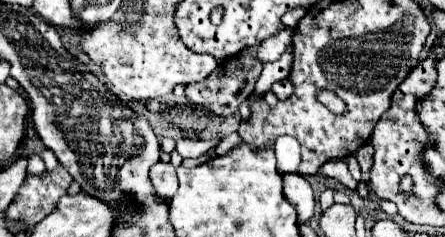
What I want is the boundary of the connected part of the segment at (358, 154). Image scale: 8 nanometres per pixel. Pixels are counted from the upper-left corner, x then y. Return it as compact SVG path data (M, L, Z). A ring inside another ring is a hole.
M364 145L364 147L356 149L356 151L354 151L354 157L358 159L358 165L360 165L360 169L362 169L362 181L368 183L368 169L372 167L372 165L370 165L370 163L372 163L372 147L370 147L370 145Z

